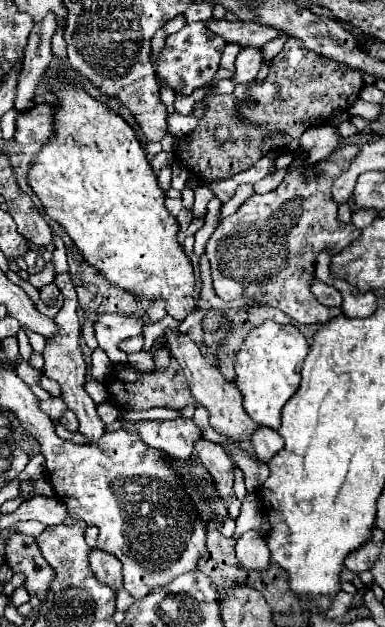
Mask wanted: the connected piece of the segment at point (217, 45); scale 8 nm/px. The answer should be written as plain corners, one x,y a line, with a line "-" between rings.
187,23
181,31
165,39
165,47
161,49
155,61
155,75
161,83
171,87
175,95
187,97
195,89
205,87
213,79
213,75
217,73
223,47
225,47
225,39
211,33
203,23

